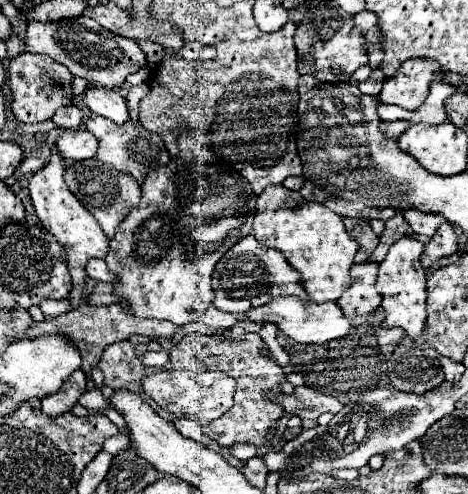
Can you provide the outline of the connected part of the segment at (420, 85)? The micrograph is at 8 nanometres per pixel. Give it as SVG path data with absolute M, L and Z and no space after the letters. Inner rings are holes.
M409 59L399 73L385 79L379 101L403 109L417 109L429 93L429 83L443 79L441 71L443 69L431 59Z

